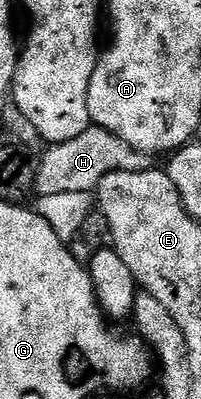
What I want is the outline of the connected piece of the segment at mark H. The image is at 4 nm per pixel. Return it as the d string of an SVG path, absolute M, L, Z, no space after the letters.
M90 125L83 136L75 140L58 142L48 147L45 155L40 155L37 163L36 193L40 196L56 196L58 192L87 192L93 194L111 172L147 171L154 169L154 155L143 153L118 134L108 132L102 126Z

